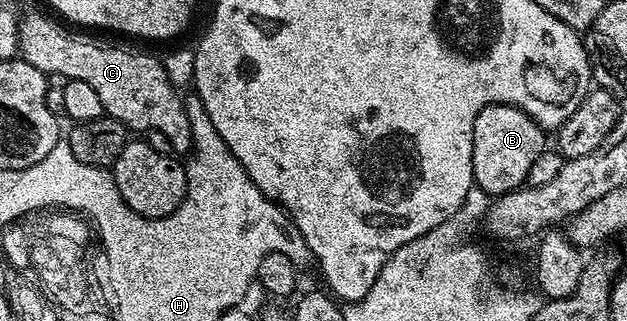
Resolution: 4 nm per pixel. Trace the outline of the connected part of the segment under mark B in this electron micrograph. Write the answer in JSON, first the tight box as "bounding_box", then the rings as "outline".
{"bounding_box":[472,105,546,197],"outline":[[[507,105],[484,107],[474,121],[472,134],[472,178],[475,186],[493,197],[519,191],[527,184],[530,165],[534,165],[534,161],[546,149],[544,135],[545,128],[522,109]]]}

